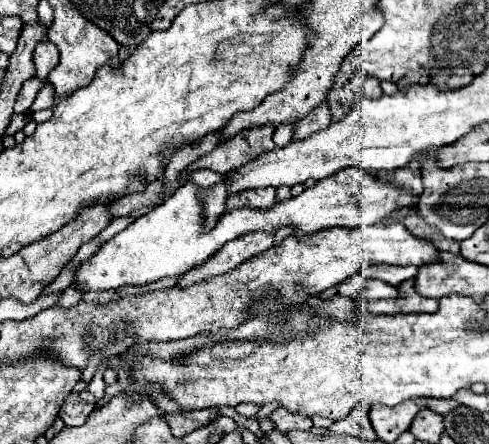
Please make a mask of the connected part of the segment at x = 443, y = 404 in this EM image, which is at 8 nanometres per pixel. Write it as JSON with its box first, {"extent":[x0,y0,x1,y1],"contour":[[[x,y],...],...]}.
{"extent":[420,399,458,415],"contour":[[[420,399],[420,405],[428,407],[432,411],[438,411],[440,415],[446,415],[448,411],[452,411],[452,409],[458,407],[458,403],[450,401],[450,399]]]}

